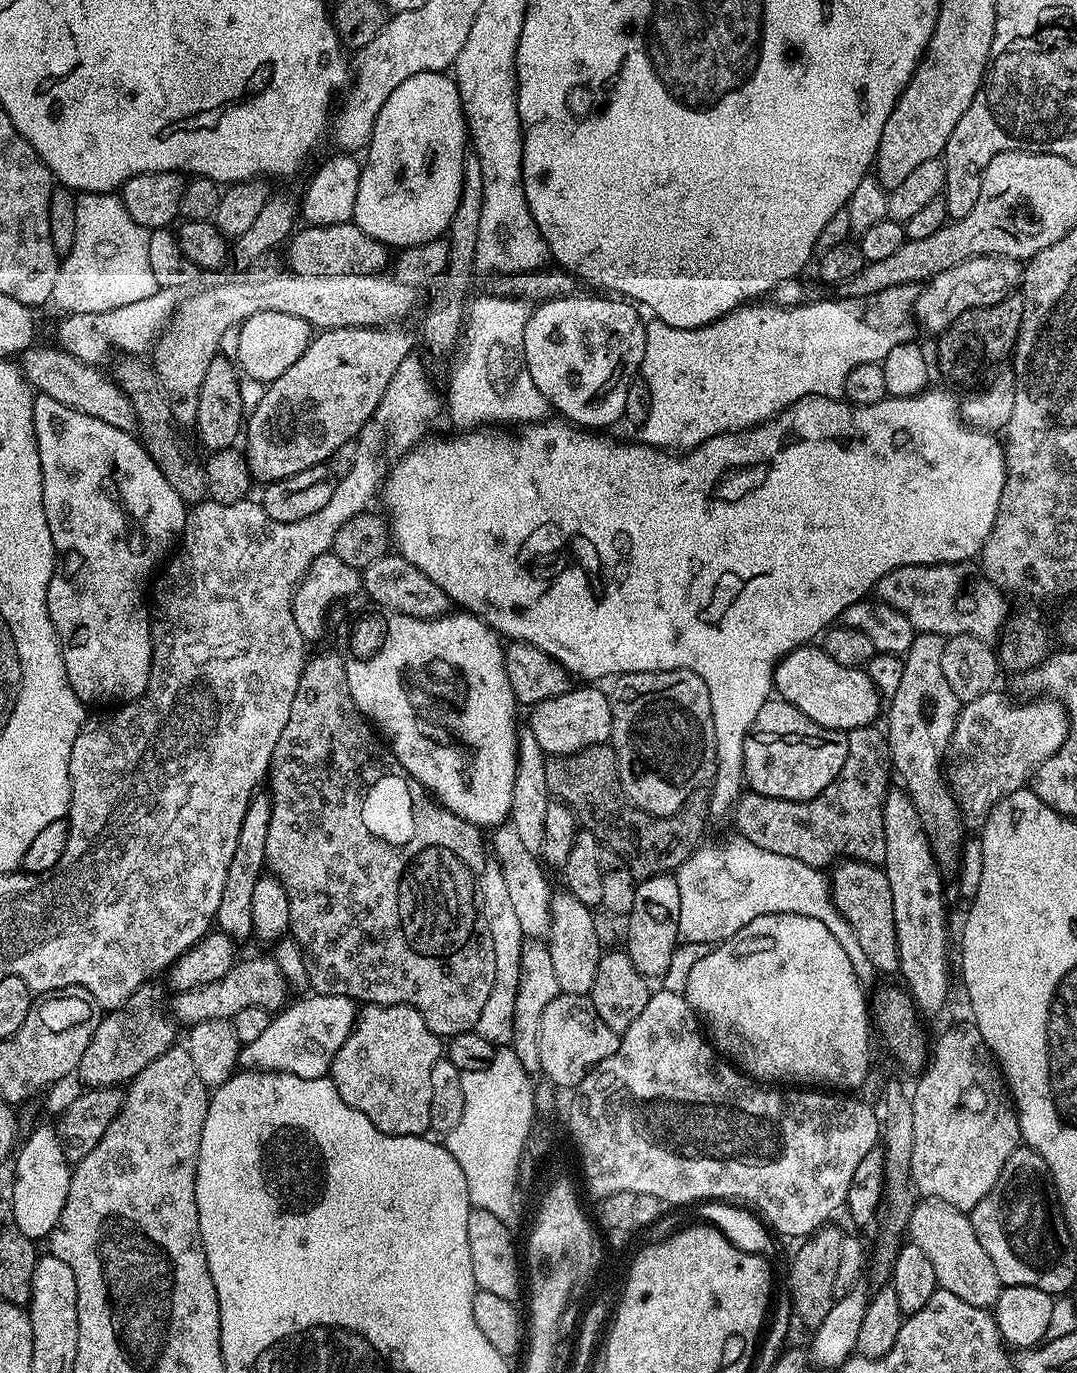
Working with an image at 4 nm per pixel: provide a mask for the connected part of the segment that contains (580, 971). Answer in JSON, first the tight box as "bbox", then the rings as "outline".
{"bbox":[546,890,602,996],"outline":[[[567,890],[559,891],[552,892],[550,902],[552,921],[546,935],[554,974],[558,978],[558,986],[563,995],[588,996],[594,986],[594,974],[598,970],[598,962],[602,955],[600,932],[596,929],[595,918],[592,917],[593,909],[578,902],[578,898],[574,898],[574,894],[570,894]]]}

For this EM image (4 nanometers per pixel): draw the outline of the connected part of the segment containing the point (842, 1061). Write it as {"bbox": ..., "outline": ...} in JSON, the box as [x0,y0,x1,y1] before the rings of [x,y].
{"bbox":[683,914,870,1090],"outline":[[[768,914],[762,918],[754,918],[750,926],[742,926],[742,930],[738,930],[736,936],[731,936],[724,943],[715,945],[704,958],[695,962],[686,980],[683,997],[702,1021],[703,1027],[710,1033],[710,1040],[716,1051],[721,1057],[731,1061],[745,1076],[759,1078],[764,1082],[775,1082],[780,1086],[823,1086],[828,1090],[852,1090],[848,1088],[858,1087],[868,1076],[870,1000],[869,997],[868,1000],[864,997],[864,992],[866,992],[865,985],[856,977],[854,966],[850,966],[846,950],[838,946],[834,934],[830,934],[830,930],[822,926],[822,922],[818,922],[816,918],[806,918],[802,914]]]}

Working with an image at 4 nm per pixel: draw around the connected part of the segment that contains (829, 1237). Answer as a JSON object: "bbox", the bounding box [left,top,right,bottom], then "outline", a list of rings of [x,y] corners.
{"bbox":[787,1222,845,1330],"outline":[[[829,1222],[822,1228],[817,1228],[811,1236],[803,1241],[804,1244],[792,1256],[792,1265],[788,1268],[787,1299],[792,1301],[792,1311],[795,1319],[800,1320],[808,1327],[815,1330],[834,1306],[834,1277],[838,1274],[838,1257],[841,1254],[842,1238],[845,1233],[835,1228],[835,1223]]]}

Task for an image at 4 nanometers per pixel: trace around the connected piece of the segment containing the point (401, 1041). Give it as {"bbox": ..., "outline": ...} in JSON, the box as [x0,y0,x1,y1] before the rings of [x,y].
{"bbox":[330,1004,441,1136],"outline":[[[364,1004],[359,1009],[352,1033],[348,1035],[346,1042],[332,1060],[330,1078],[334,1082],[338,1094],[342,1094],[342,1102],[346,1102],[346,1106],[366,1114],[366,1118],[370,1118],[370,1122],[374,1122],[374,1126],[378,1130],[382,1130],[391,1136],[424,1136],[432,1127],[430,1122],[430,1073],[434,1071],[434,1062],[438,1062],[441,1059],[441,1037],[435,1036],[430,1030],[430,1026],[426,1026],[426,1022],[418,1010],[414,1010],[409,1004]]]}

